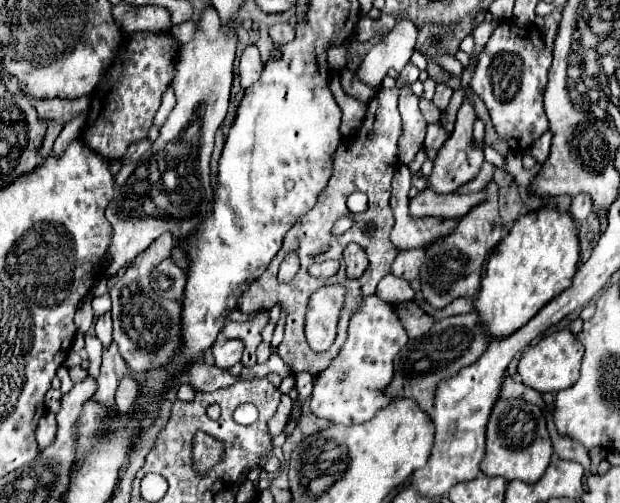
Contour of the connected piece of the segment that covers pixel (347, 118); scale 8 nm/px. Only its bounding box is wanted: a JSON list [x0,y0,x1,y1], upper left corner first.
[331,72,365,136]

